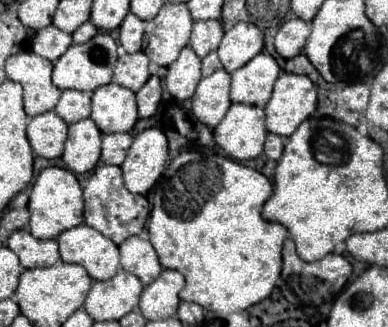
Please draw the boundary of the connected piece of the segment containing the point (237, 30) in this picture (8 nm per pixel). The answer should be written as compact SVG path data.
M236 22L224 32L216 54L220 58L220 64L228 72L234 72L236 68L252 60L262 50L262 46L264 46L264 34L260 32L258 26L250 22Z

